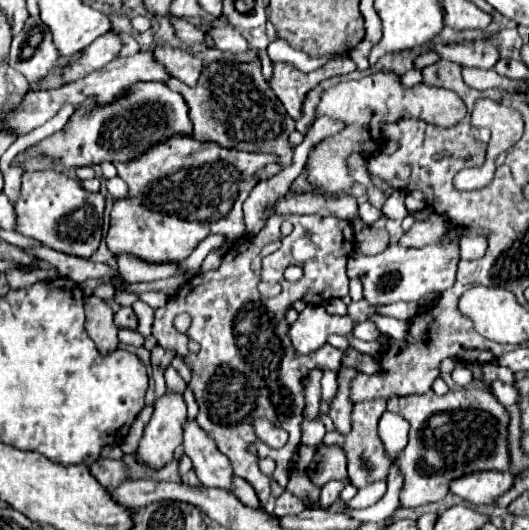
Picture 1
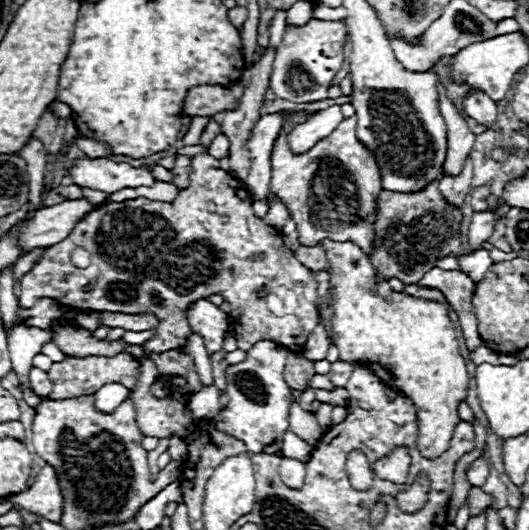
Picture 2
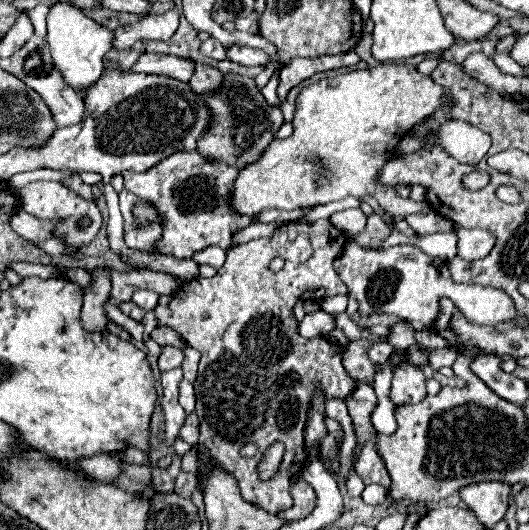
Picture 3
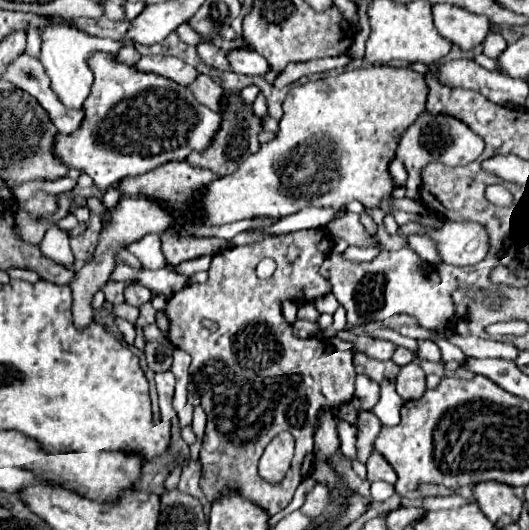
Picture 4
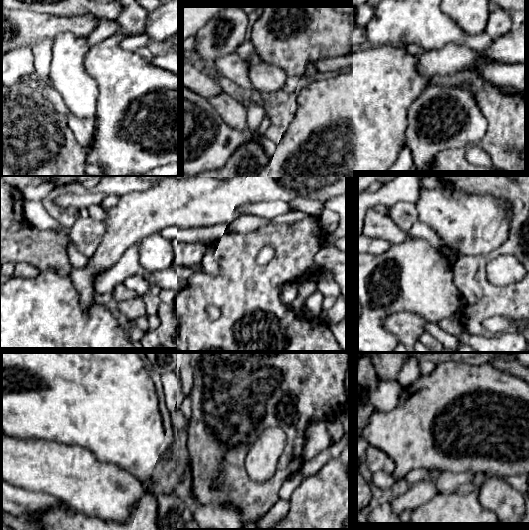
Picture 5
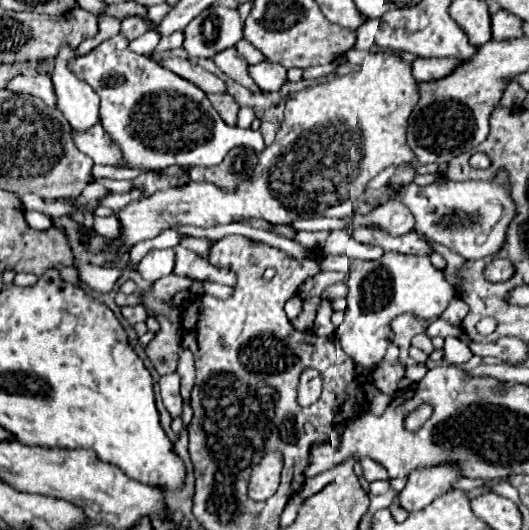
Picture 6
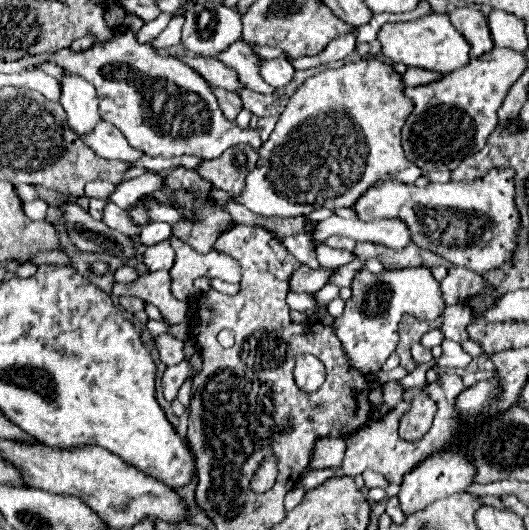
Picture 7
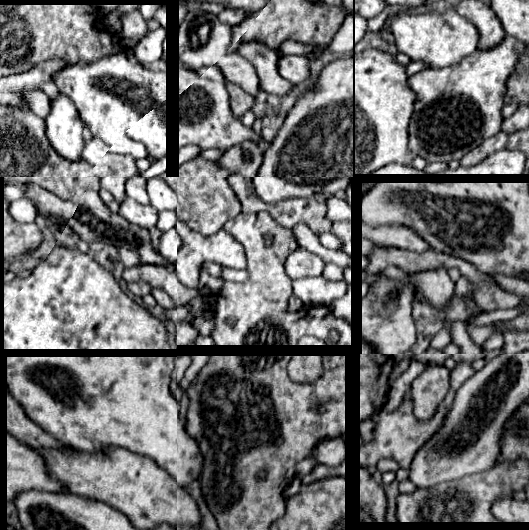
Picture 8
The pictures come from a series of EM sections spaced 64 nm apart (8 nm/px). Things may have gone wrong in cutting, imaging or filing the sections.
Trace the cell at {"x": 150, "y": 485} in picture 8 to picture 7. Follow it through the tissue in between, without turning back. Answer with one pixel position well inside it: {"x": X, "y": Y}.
{"x": 122, "y": 496}

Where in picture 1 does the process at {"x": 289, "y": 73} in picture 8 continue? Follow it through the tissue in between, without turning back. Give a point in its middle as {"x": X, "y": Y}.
{"x": 226, "y": 40}

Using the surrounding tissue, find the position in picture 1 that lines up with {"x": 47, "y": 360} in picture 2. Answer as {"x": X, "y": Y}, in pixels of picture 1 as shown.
{"x": 351, "y": 486}

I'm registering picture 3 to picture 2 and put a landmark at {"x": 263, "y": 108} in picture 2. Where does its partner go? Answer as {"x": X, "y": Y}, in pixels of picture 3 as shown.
{"x": 108, "y": 260}

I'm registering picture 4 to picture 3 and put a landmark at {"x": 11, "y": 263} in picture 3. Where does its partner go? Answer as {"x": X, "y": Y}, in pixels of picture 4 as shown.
{"x": 3, "y": 267}

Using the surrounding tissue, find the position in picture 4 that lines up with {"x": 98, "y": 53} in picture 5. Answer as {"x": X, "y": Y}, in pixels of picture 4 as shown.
{"x": 90, "y": 53}

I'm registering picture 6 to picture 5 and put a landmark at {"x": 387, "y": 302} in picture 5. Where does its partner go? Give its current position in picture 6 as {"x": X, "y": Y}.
{"x": 380, "y": 304}

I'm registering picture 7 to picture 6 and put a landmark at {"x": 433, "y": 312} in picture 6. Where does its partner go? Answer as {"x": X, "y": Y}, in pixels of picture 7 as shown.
{"x": 432, "y": 320}

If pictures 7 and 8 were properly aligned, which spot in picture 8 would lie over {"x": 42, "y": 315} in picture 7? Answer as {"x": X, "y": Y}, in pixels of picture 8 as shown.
{"x": 52, "y": 304}

